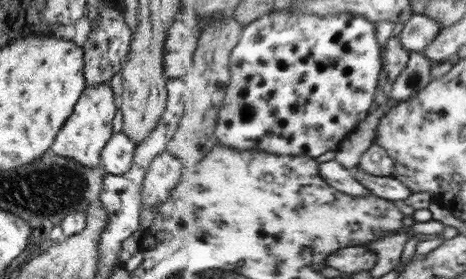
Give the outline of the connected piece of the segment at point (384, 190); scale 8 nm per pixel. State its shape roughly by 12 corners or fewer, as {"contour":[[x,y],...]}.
{"contour":[[351,169],[372,195],[405,201],[413,192],[400,179]]}

